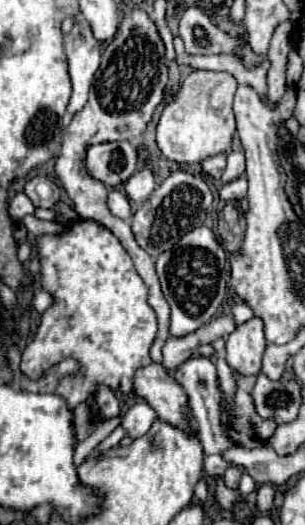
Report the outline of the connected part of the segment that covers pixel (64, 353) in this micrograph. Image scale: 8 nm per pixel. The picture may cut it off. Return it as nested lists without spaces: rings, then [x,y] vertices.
[[[74,221],[66,227],[62,235],[50,237],[44,235],[38,241],[38,255],[42,263],[42,287],[52,293],[54,305],[42,315],[42,323],[34,341],[24,349],[20,371],[28,379],[42,379],[48,369],[52,369],[62,359],[76,359],[78,373],[76,379],[60,379],[56,393],[68,401],[68,407],[74,409],[78,403],[86,401],[96,387],[106,385],[112,391],[122,391],[124,395],[132,393],[132,375],[152,363],[150,345],[156,337],[156,313],[148,305],[148,287],[136,273],[130,255],[124,251],[120,241],[102,225],[94,221]]]

